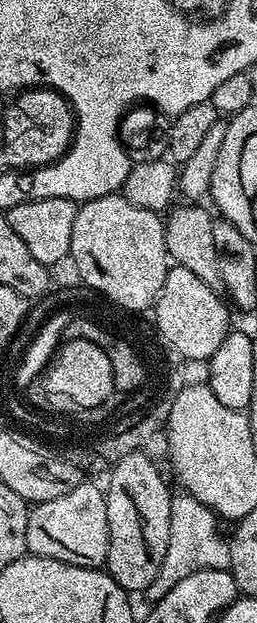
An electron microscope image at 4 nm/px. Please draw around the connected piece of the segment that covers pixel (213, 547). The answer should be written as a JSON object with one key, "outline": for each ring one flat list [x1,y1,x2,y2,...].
{"outline":[[179,493,171,500,169,513,169,549,165,549,165,561,161,561,161,573,157,573,157,581,149,585,145,592,148,604,154,605,177,585,189,573,197,573,205,569,228,570,231,566,231,544,226,538,219,536,220,520,214,511,209,510,197,497]]}

